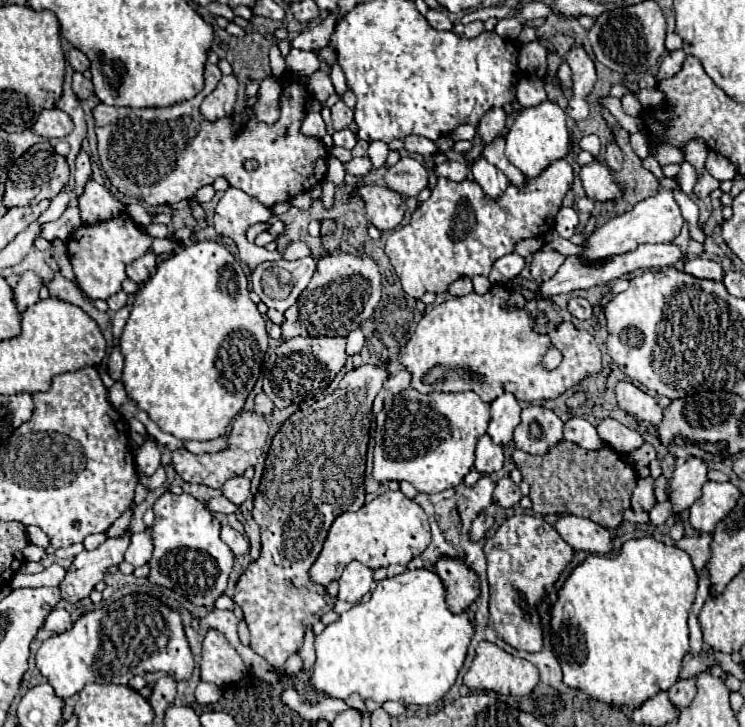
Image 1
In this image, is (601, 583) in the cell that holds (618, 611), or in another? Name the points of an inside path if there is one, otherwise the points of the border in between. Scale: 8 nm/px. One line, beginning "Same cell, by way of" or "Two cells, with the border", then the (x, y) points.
Same cell, by way of (612, 597)

